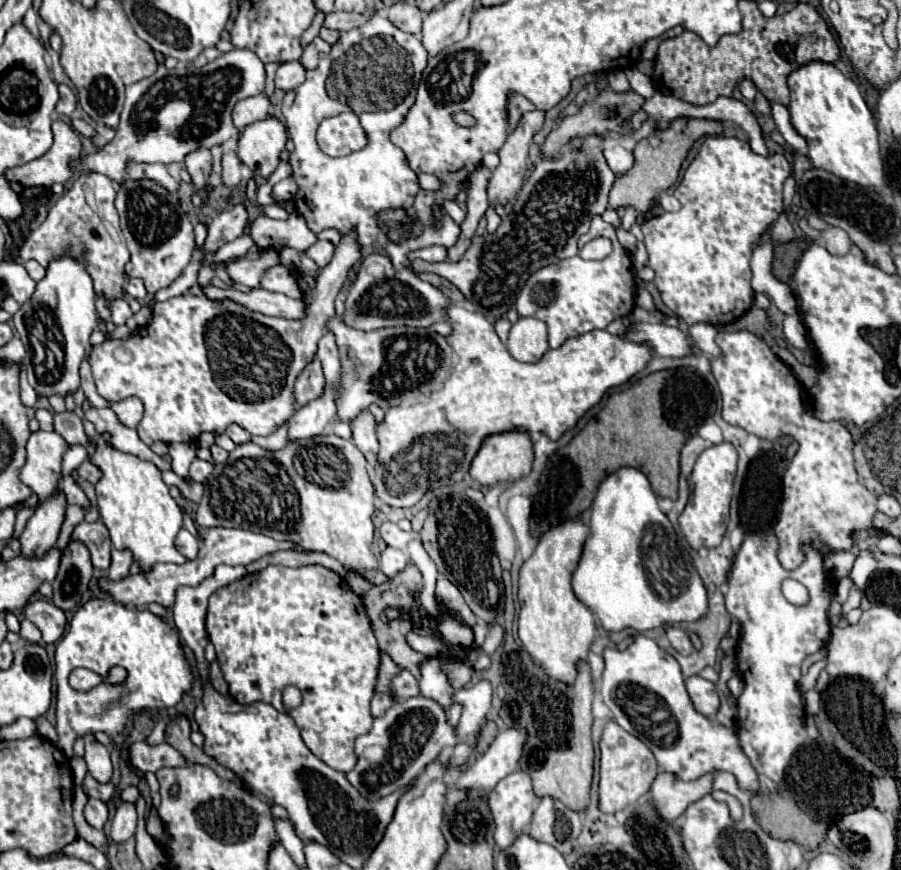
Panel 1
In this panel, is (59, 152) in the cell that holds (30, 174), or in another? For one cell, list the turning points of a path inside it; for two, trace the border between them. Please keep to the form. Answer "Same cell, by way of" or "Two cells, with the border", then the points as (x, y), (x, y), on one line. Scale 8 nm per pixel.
Same cell, by way of (51, 171)

